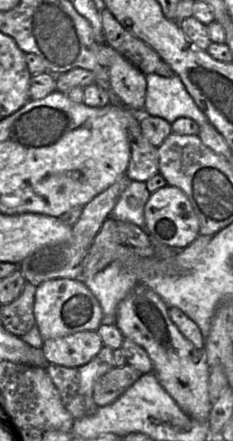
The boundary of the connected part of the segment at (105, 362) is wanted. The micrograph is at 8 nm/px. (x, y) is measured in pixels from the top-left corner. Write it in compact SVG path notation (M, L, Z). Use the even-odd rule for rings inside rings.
M104 345L87 364L67 368L50 364L47 373L57 388L63 405L74 419L93 415L99 408L93 399L94 383L114 368L114 350Z

